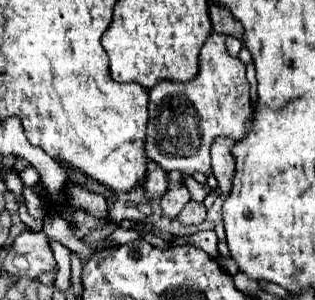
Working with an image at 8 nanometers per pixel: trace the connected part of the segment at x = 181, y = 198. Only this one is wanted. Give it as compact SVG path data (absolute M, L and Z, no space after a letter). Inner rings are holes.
M178 184L178 186L170 188L170 190L162 196L162 210L164 210L166 216L176 218L188 200L190 200L188 188L186 188L184 184Z

